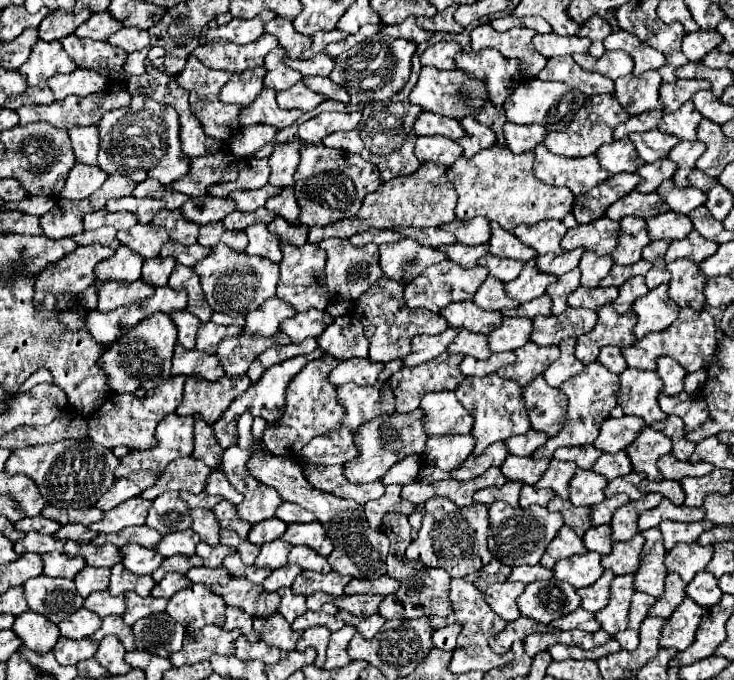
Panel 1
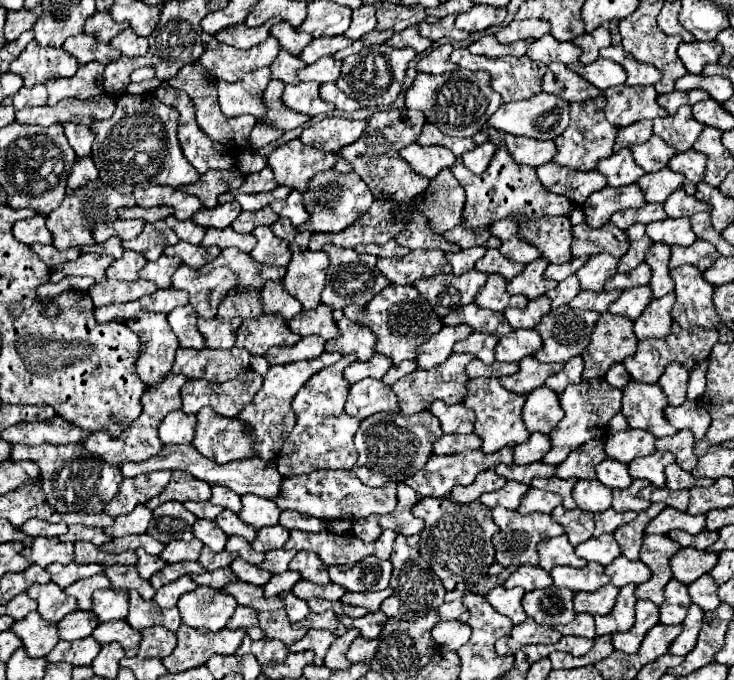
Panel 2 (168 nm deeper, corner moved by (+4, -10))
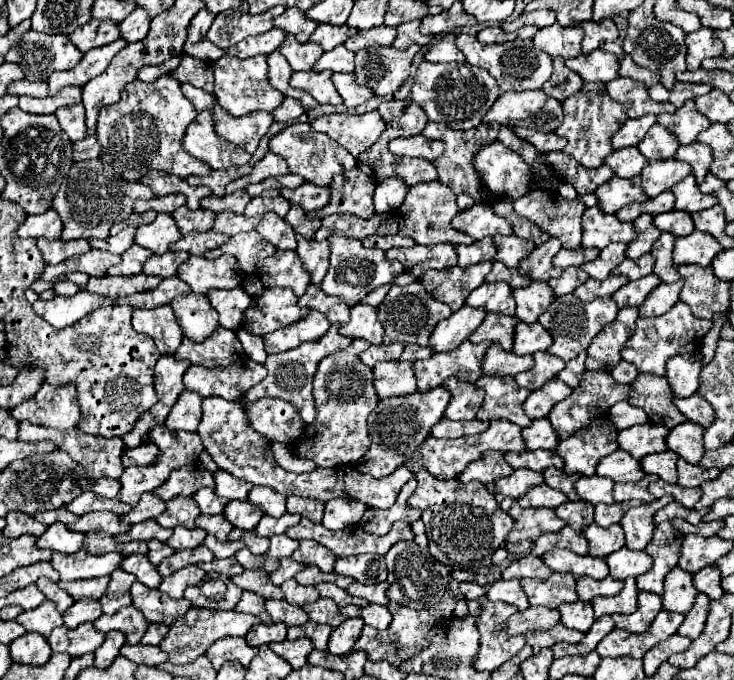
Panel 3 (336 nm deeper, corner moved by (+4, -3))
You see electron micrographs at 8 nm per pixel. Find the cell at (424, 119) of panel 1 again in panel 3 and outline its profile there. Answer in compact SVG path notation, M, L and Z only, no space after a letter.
M428 121L428 125L424 127L422 135L424 135L426 139L440 139L440 141L444 141L444 145L446 145L444 153L434 161L436 171L438 171L438 181L442 181L444 185L448 185L456 195L458 195L458 193L468 193L468 195L472 195L476 201L482 201L484 189L482 189L482 183L480 183L478 175L476 175L476 169L474 169L474 165L472 165L472 157L474 157L474 153L480 151L488 141L494 141L494 139L496 139L498 129L500 129L500 125L494 123L494 121L492 121L492 123L480 123L476 129L468 129L468 131L452 131L452 129L448 129L446 125L436 125L436 123Z

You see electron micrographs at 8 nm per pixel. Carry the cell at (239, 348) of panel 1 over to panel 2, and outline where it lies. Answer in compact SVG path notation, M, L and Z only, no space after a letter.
M262 314L258 318L242 320L236 330L236 346L260 356L264 356L272 346L290 346L298 340L300 336L288 328L288 320L280 314Z

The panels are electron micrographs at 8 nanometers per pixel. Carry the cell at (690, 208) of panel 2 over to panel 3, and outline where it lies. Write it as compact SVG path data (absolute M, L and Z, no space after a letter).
M688 175L678 185L674 185L672 193L676 195L676 205L674 205L676 211L694 213L694 211L702 211L716 205L716 197L702 193L692 175Z

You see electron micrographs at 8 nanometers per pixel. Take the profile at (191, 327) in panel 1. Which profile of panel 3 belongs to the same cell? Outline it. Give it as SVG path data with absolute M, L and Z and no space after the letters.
M190 293L184 297L176 297L170 305L174 309L178 325L182 327L184 337L188 337L190 341L200 343L216 331L218 315L214 313L206 295Z

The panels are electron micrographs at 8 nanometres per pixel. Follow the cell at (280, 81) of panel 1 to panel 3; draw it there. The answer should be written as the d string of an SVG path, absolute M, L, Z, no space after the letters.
M288 35L284 39L284 43L280 45L278 51L286 57L286 61L290 63L290 67L294 71L310 71L314 61L324 53L318 45L314 45L314 43L298 43L292 35Z

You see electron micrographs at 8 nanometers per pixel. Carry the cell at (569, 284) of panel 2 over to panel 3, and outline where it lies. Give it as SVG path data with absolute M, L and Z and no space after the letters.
M568 267L558 279L552 279L548 285L556 293L556 297L562 297L562 295L568 295L568 293L574 293L574 289L578 285L582 285L586 279L588 279L586 271L582 271L580 267Z

